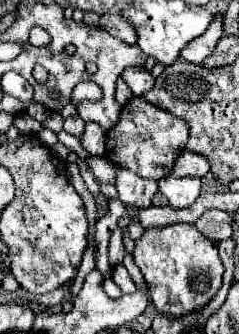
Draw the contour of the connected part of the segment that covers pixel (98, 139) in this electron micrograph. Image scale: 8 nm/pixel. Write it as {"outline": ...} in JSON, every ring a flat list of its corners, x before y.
{"outline":[[86,123,84,133,80,135,80,143,82,147,90,153,90,155,102,155,104,153,104,141,106,141,106,133,98,123]]}

